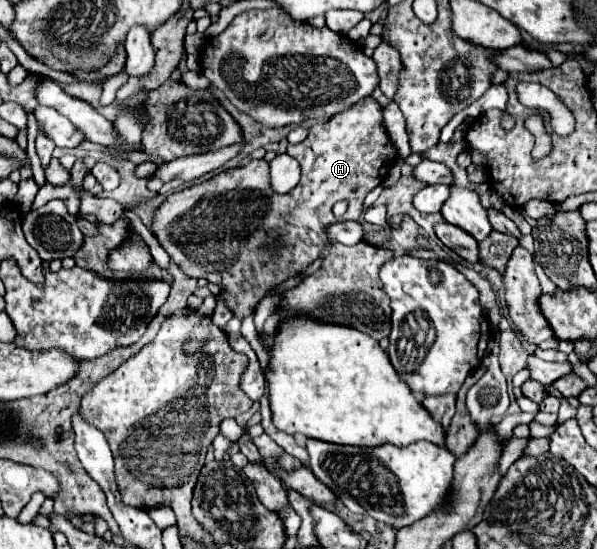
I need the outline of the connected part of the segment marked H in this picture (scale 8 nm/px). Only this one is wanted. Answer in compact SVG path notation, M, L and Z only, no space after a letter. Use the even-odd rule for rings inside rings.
M367 96L361 100L361 104L355 104L353 108L333 116L325 124L311 126L309 136L299 144L289 144L287 154L297 158L301 164L301 182L287 194L277 194L271 188L269 162L261 158L251 160L247 166L225 170L197 186L173 192L153 214L151 232L169 254L171 262L175 262L189 278L205 278L213 284L219 284L219 298L239 320L245 320L253 314L257 300L261 300L269 288L301 274L319 258L319 254L323 254L329 244L327 228L339 220L331 212L333 204L337 200L349 200L343 220L359 220L363 212L363 198L385 180L391 166L399 160L397 146L391 142L391 136L383 124L383 106L373 96ZM277 236L281 236L285 244L281 254L271 256L259 250L265 242L271 244Z

